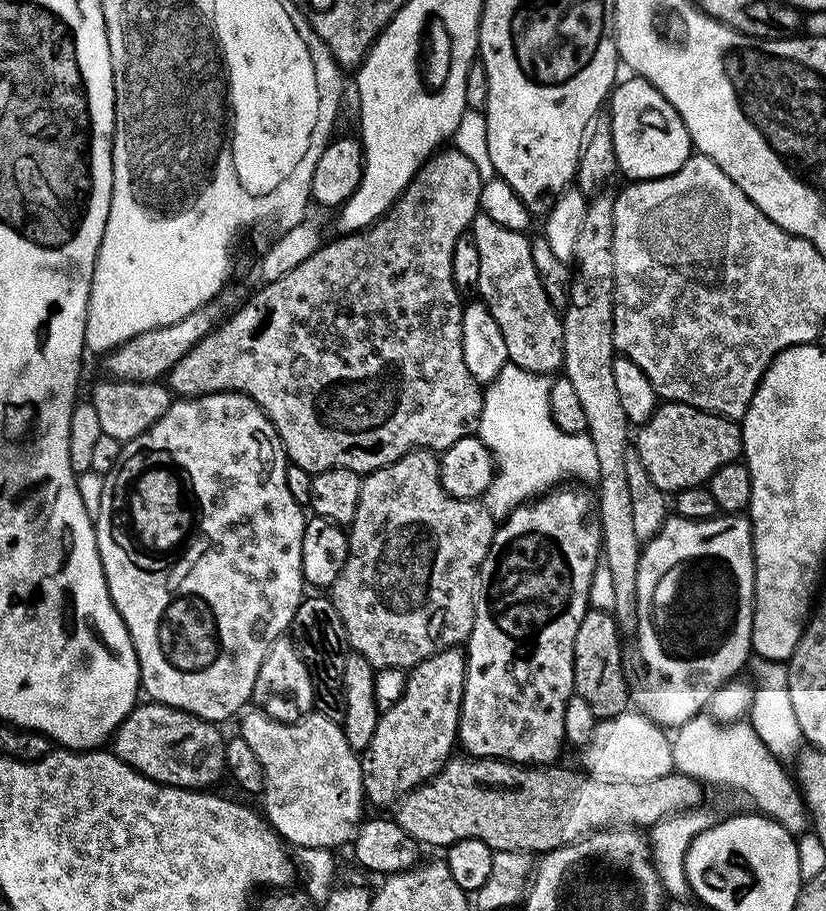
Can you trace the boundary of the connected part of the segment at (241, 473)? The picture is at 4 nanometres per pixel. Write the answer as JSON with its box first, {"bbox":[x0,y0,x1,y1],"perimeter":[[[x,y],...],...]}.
{"bbox":[94,392,306,722],"perimeter":[[[211,392],[205,396],[173,399],[158,422],[121,447],[118,462],[105,479],[101,506],[94,518],[96,545],[110,598],[118,614],[122,614],[122,622],[126,622],[126,630],[130,630],[130,642],[134,642],[138,654],[140,686],[149,701],[211,722],[230,719],[244,703],[247,705],[251,701],[254,678],[258,678],[262,658],[266,658],[270,646],[291,629],[294,614],[306,595],[302,574],[302,534],[306,515],[294,494],[290,494],[290,486],[286,486],[289,463],[282,438],[270,418],[249,396],[240,392]]]}

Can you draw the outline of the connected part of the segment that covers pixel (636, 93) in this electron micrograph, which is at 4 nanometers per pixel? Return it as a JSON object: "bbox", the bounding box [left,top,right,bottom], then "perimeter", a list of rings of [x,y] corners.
{"bbox":[610,75,693,181],"perimeter":[[[633,75],[632,80],[621,79],[610,93],[610,115],[612,117],[612,133],[614,134],[614,154],[616,167],[621,173],[628,175],[629,181],[657,180],[663,176],[674,174],[693,155],[692,139],[674,106],[648,80]]]}

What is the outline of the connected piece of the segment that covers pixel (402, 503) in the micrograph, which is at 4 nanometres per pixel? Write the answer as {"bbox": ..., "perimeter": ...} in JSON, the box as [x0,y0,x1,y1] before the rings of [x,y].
{"bbox":[330,450,497,670],"perimeter":[[[427,450],[407,452],[405,456],[398,458],[398,462],[390,462],[378,470],[367,473],[362,479],[362,490],[358,494],[358,514],[354,514],[354,522],[350,525],[348,532],[346,566],[342,566],[342,574],[338,574],[338,578],[332,583],[330,589],[330,599],[332,605],[338,610],[340,625],[346,630],[349,649],[362,654],[362,658],[369,660],[372,667],[377,670],[381,668],[411,670],[434,654],[463,645],[467,641],[468,635],[472,633],[480,567],[490,550],[490,542],[494,538],[497,527],[497,521],[489,512],[487,504],[479,499],[459,500],[446,494],[440,481],[440,462],[435,452]]]}

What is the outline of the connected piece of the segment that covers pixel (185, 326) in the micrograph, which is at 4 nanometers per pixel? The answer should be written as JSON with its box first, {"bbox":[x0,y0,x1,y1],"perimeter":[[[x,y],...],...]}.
{"bbox":[106,302,221,382],"perimeter":[[[216,302],[203,304],[201,308],[186,314],[186,318],[182,318],[170,326],[146,330],[146,334],[138,334],[127,340],[125,344],[120,344],[117,348],[112,349],[106,356],[106,360],[108,360],[107,375],[118,380],[139,380],[141,382],[156,382],[167,377],[174,365],[202,337],[208,335],[217,321],[221,319],[218,305],[219,303]]]}

